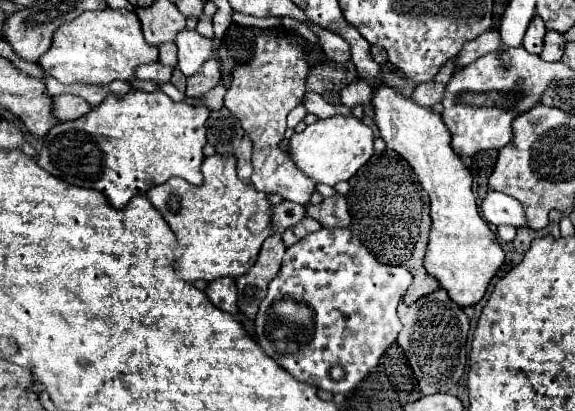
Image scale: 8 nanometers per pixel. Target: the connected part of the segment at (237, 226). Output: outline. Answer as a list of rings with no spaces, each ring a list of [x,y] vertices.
[[[233,155],[205,157],[201,171],[202,185],[191,185],[185,179],[173,177],[167,183],[149,189],[147,199],[161,211],[177,237],[177,245],[183,249],[173,265],[177,279],[235,279],[255,263],[265,237],[273,233],[269,195],[237,177]]]

